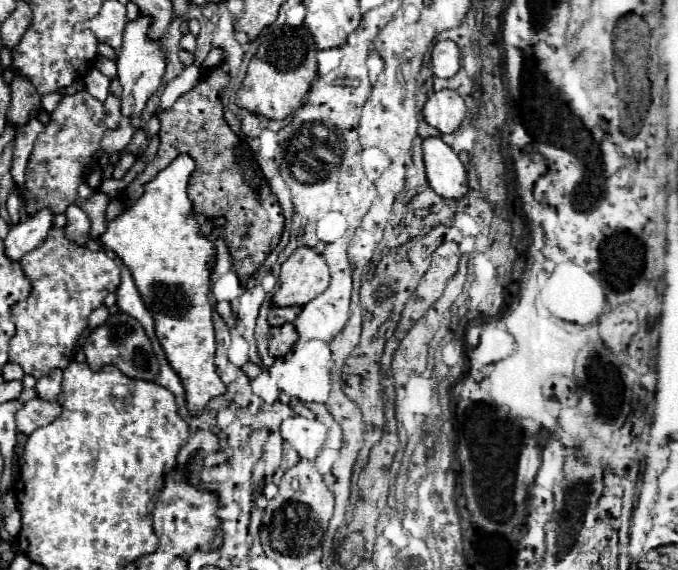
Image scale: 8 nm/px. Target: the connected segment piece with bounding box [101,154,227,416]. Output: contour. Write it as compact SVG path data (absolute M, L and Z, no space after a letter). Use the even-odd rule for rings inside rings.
M177 156L165 170L161 170L149 184L145 184L145 194L125 212L121 212L113 222L109 222L107 232L101 236L105 248L113 250L121 262L129 268L145 306L153 312L157 338L171 362L173 370L181 376L187 392L187 408L191 416L203 414L207 402L215 396L223 396L227 386L215 370L215 336L211 324L211 304L209 304L209 274L215 256L215 244L199 234L199 218L193 216L191 200L187 198L187 182L195 170L191 156Z

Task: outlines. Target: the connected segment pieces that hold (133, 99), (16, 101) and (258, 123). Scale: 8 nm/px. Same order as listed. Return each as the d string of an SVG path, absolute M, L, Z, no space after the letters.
M139 16L135 22L129 22L125 26L123 32L123 46L119 50L117 56L117 76L121 80L123 86L123 104L121 104L121 114L125 116L141 116L145 102L149 100L149 96L159 88L161 84L161 76L165 70L165 58L163 58L163 48L161 48L161 40L149 40L147 38L147 28L149 28L151 20L147 16Z
M15 74L15 80L9 86L11 86L11 106L7 112L7 120L13 122L15 126L25 124L25 120L39 114L41 96L37 94L31 80L25 78L23 74Z
M247 114L243 118L243 132L245 132L245 136L251 136L251 138L259 136L261 130L263 130L263 120L257 114Z

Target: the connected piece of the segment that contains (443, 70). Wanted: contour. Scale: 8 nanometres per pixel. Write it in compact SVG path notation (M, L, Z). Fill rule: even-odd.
M451 40L437 42L431 52L431 70L437 78L451 78L461 68L459 48Z

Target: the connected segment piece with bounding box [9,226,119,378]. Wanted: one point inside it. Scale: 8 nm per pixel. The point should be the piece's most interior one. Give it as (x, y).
(69, 281)

